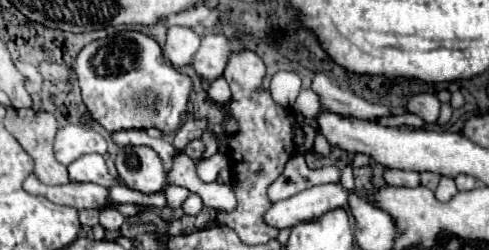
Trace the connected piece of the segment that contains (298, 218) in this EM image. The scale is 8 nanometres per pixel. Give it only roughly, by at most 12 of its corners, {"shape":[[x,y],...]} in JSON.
{"shape":[[317,185],[273,203],[275,229],[321,219],[347,205],[341,185]]}

